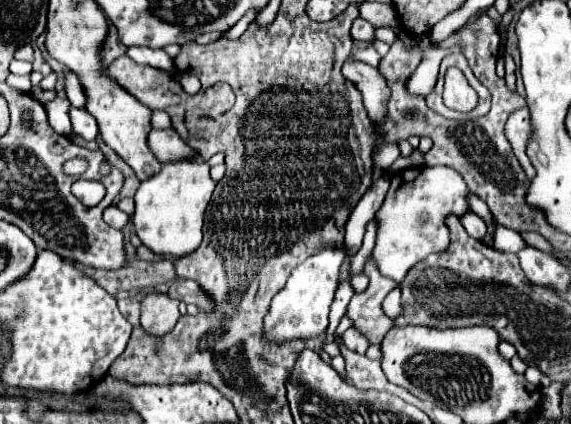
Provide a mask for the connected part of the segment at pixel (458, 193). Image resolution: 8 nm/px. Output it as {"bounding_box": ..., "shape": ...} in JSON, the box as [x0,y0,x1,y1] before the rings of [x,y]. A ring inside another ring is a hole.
{"bounding_box":[372,166,470,284],"shape":[[[416,166],[392,174],[390,190],[374,216],[378,230],[372,256],[380,264],[380,272],[400,284],[414,264],[430,254],[444,252],[450,246],[446,218],[462,218],[470,212],[466,194],[464,178],[448,166]]]}

